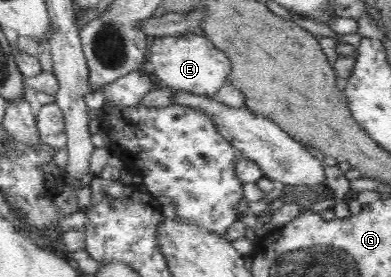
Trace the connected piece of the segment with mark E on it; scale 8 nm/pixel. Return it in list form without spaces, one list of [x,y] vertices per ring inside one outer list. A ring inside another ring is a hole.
[[[187,33],[178,36],[154,37],[147,57],[151,71],[164,85],[195,95],[212,97],[228,83],[232,65],[229,56],[217,49],[207,36]]]

